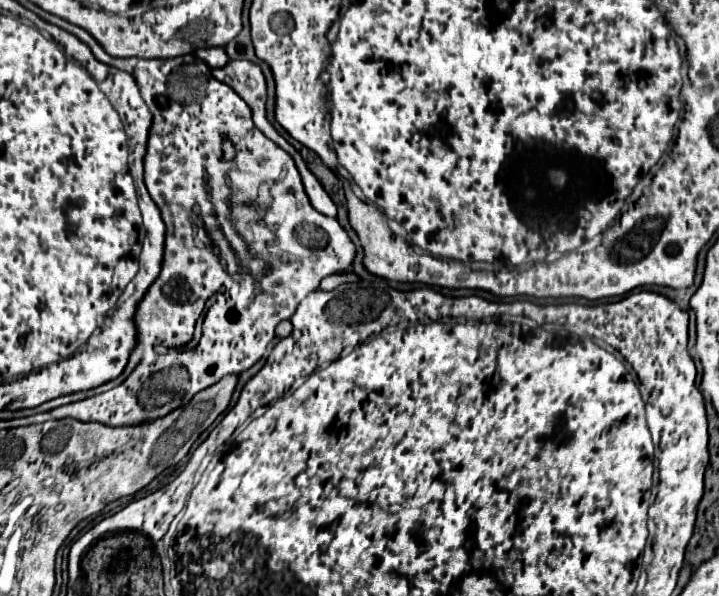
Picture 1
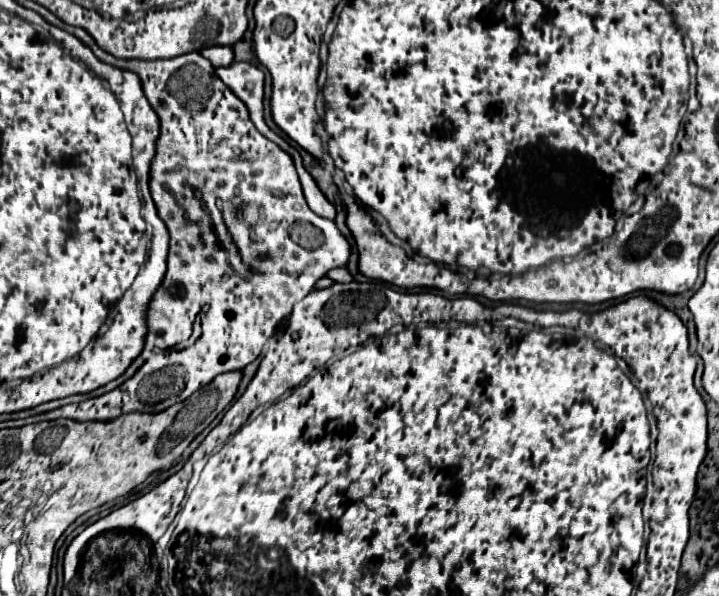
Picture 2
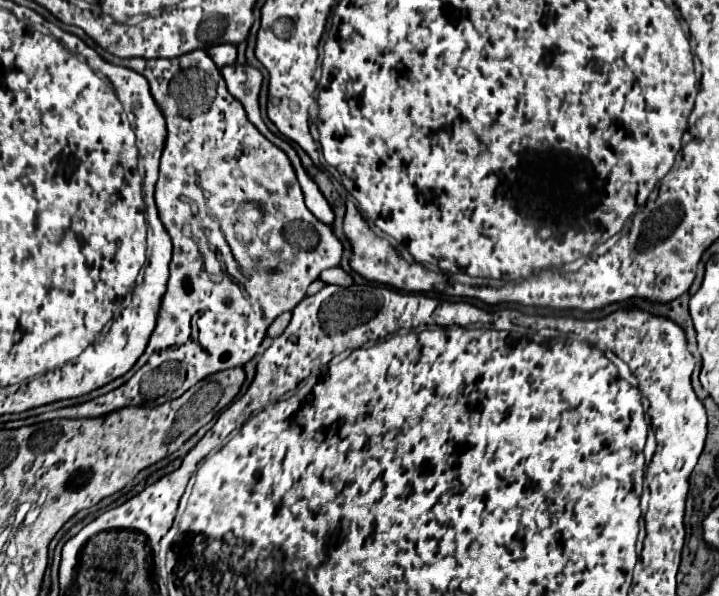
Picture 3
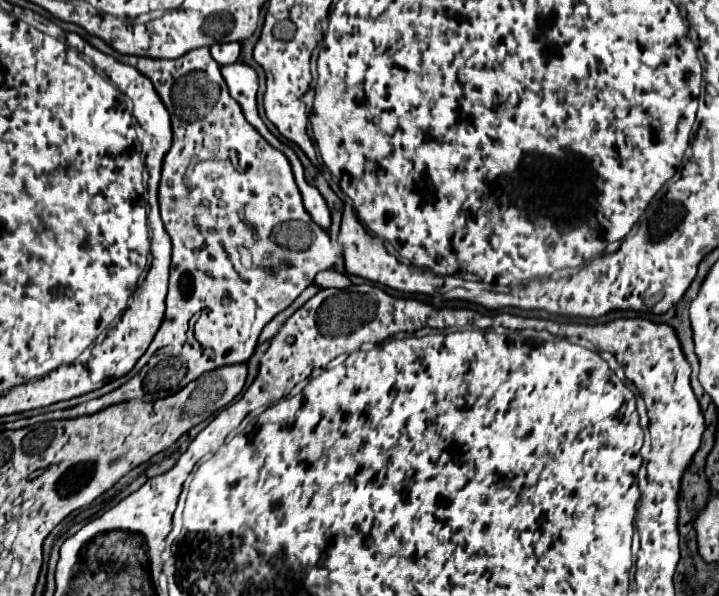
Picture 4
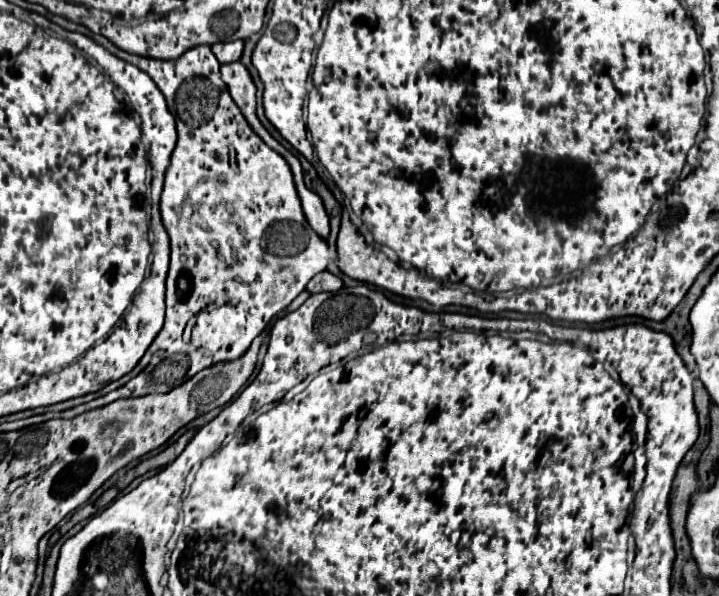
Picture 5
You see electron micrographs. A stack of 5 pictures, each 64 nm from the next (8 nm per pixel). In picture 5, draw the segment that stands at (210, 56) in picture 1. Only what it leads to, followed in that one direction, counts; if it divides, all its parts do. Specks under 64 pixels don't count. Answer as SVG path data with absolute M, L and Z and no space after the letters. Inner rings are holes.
M234 40L234 42L214 44L214 46L212 46L212 52L216 54L216 58L218 58L218 62L220 62L220 64L240 60L242 50L244 50L244 40Z

